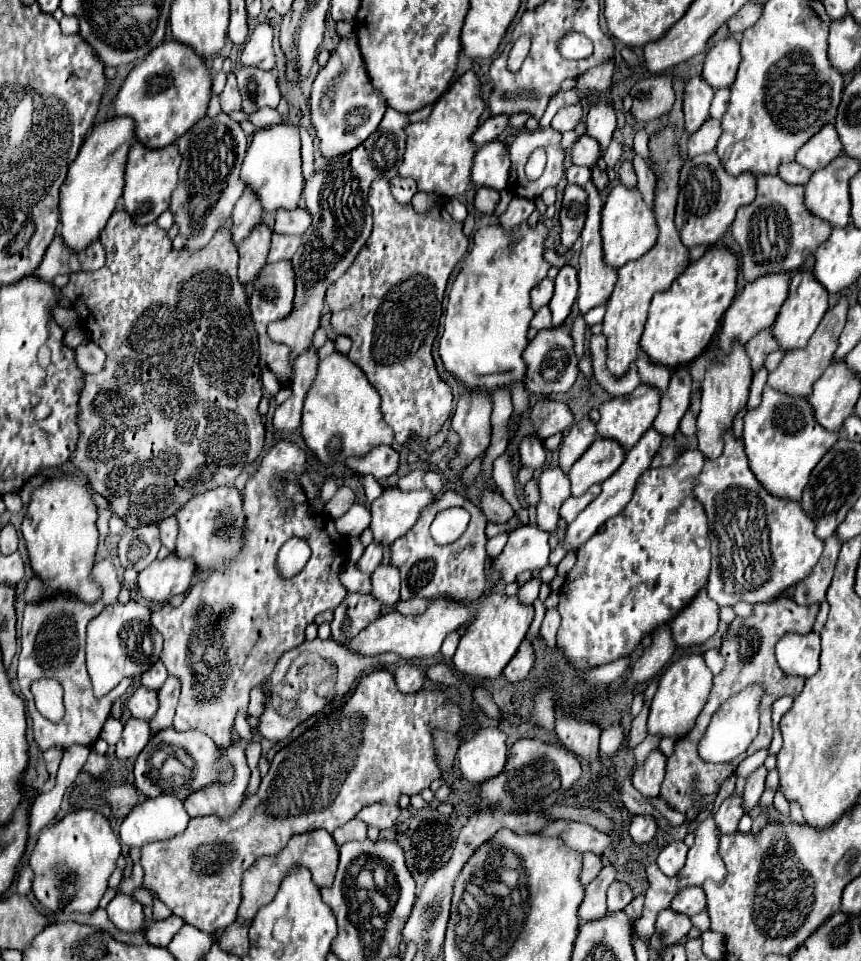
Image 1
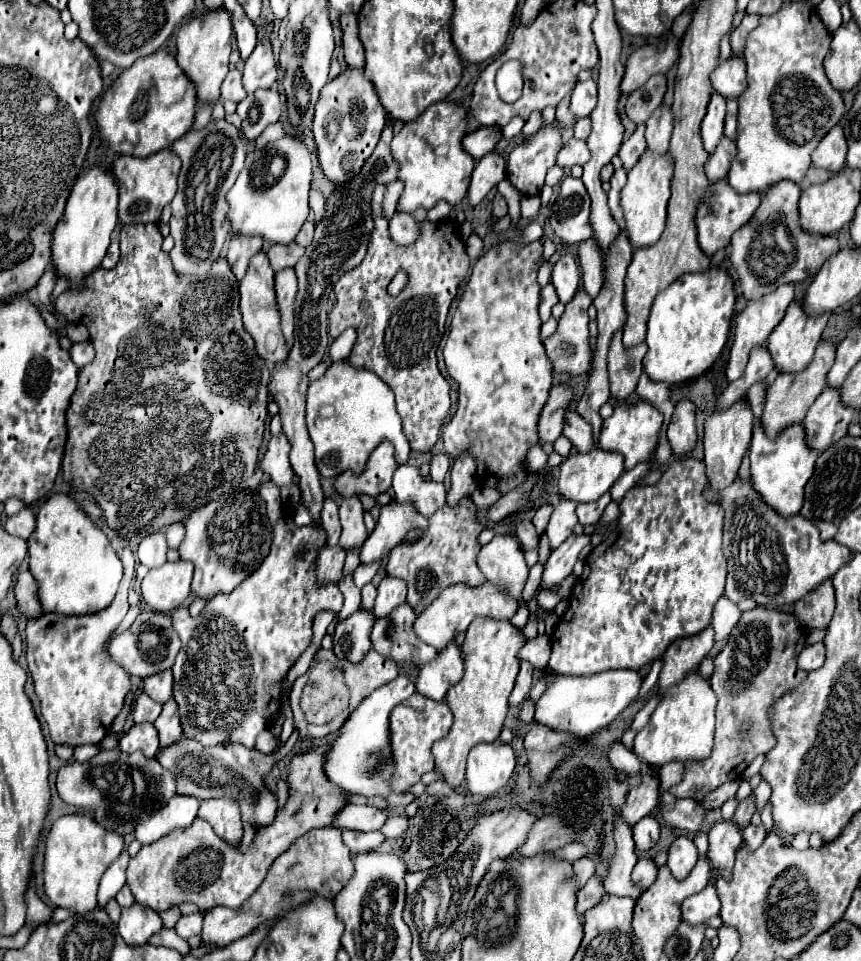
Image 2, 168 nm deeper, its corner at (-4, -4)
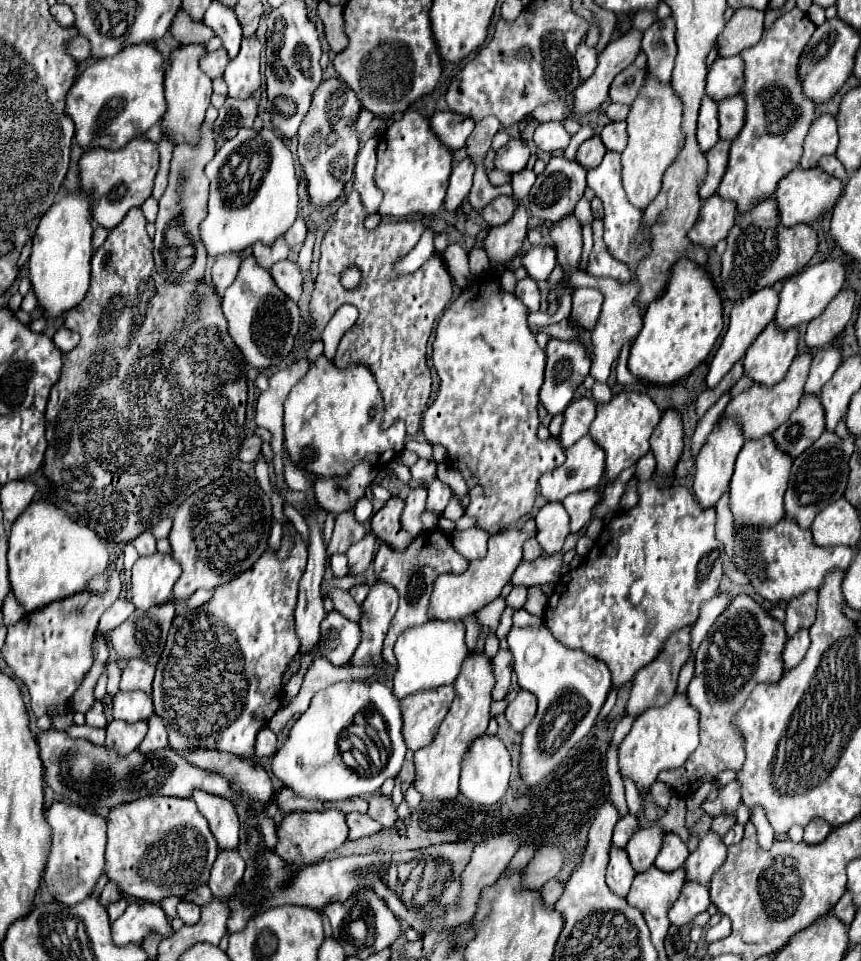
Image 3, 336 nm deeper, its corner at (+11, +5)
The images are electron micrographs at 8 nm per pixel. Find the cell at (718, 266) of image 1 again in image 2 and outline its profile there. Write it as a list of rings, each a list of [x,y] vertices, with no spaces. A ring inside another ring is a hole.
[[[708,269],[704,273],[686,273],[664,289],[650,311],[648,321],[648,353],[644,357],[644,369],[652,381],[660,383],[684,383],[698,379],[720,357],[734,315],[734,283],[722,269]]]

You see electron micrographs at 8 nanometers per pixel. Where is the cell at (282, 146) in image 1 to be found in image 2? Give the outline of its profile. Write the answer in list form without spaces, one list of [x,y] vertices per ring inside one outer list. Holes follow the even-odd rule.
[[[286,135],[278,141],[268,143],[264,149],[256,149],[246,155],[244,169],[238,173],[236,183],[226,193],[228,213],[226,219],[230,221],[230,235],[232,237],[262,237],[272,243],[288,245],[298,235],[300,227],[308,219],[308,191],[312,179],[312,161],[310,153],[304,143]],[[268,153],[276,153],[284,157],[286,167],[280,179],[270,187],[256,187],[254,175],[268,175]]]

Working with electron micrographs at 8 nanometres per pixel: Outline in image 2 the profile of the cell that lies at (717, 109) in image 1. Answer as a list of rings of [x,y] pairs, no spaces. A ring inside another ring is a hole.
[[[728,99],[728,113],[726,113],[726,125],[724,125],[724,135],[734,139],[738,129],[738,101]]]

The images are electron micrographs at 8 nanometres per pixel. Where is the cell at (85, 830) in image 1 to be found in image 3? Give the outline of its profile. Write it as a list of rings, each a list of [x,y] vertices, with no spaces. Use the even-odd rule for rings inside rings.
[[[55,802],[47,810],[47,824],[51,826],[51,848],[47,856],[47,866],[43,872],[43,882],[55,902],[77,904],[85,900],[105,866],[105,842],[107,842],[107,820],[85,812],[79,806],[67,806]]]

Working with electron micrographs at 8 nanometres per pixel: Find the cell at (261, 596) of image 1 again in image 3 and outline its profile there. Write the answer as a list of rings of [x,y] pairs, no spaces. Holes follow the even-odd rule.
[[[285,524],[283,526],[283,536],[291,534],[293,536],[293,548],[289,550],[287,558],[279,558],[275,550],[265,550],[265,554],[261,554],[261,558],[257,560],[257,564],[253,564],[253,568],[249,568],[249,572],[241,572],[241,576],[237,576],[237,580],[231,580],[229,584],[221,584],[213,590],[213,598],[209,602],[205,602],[201,608],[187,612],[187,616],[175,616],[163,654],[157,662],[157,674],[155,674],[155,682],[153,682],[153,704],[155,704],[155,714],[161,716],[165,720],[167,732],[169,732],[169,746],[175,750],[187,750],[187,748],[215,748],[221,752],[231,752],[231,754],[239,754],[239,756],[253,756],[255,752],[255,736],[257,732],[269,724],[269,720],[273,718],[273,714],[277,712],[281,698],[279,698],[279,686],[281,686],[281,676],[287,668],[287,664],[293,660],[293,656],[299,650],[299,640],[297,640],[297,632],[295,632],[295,618],[293,618],[293,610],[297,604],[297,584],[299,578],[305,572],[305,564],[307,564],[307,546],[301,538],[301,534],[293,528],[293,524]]]

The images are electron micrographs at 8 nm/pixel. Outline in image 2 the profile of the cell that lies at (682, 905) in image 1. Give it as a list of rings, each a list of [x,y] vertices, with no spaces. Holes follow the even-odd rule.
[[[710,883],[698,895],[692,895],[682,905],[682,919],[688,925],[702,925],[708,923],[710,917],[716,917],[720,911],[720,899],[716,893],[716,885]]]

